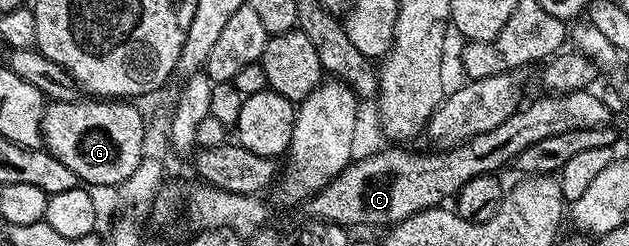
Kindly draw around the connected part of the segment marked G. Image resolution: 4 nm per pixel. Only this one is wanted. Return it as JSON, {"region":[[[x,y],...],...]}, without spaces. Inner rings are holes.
{"region":[[[80,99],[78,101],[52,101],[44,108],[43,111],[43,145],[47,152],[53,154],[57,159],[61,159],[61,163],[65,163],[65,167],[70,167],[73,175],[79,177],[80,182],[86,183],[88,186],[95,185],[115,185],[122,186],[125,179],[129,179],[129,175],[133,175],[133,171],[137,171],[137,167],[143,158],[141,151],[141,143],[145,135],[145,113],[138,109],[138,104],[132,103],[127,99]]]}

